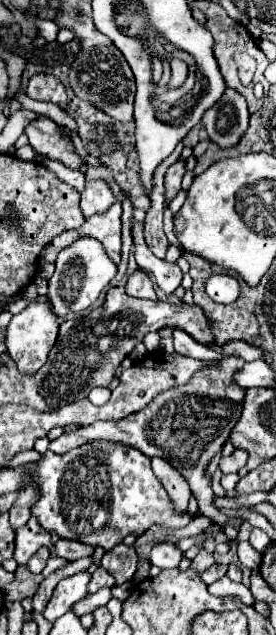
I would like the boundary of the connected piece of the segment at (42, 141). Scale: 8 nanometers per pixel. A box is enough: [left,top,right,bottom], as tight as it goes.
[25,116,83,168]

